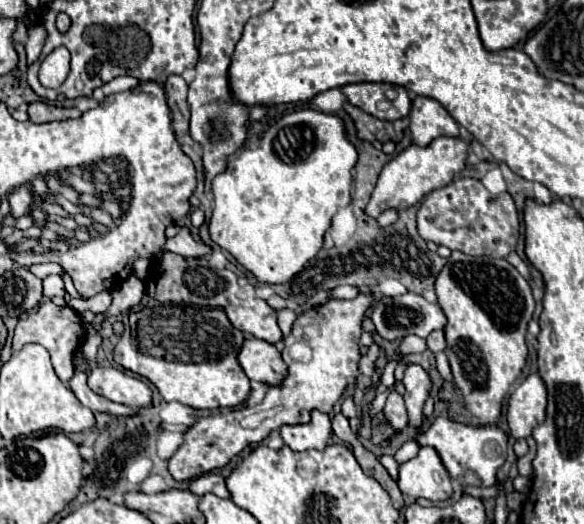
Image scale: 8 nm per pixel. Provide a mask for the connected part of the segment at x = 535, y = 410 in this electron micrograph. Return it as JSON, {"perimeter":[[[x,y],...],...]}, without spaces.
{"perimeter":[[[528,375],[510,395],[506,407],[506,421],[510,437],[530,437],[532,429],[542,423],[546,415],[546,387],[538,375]]]}

